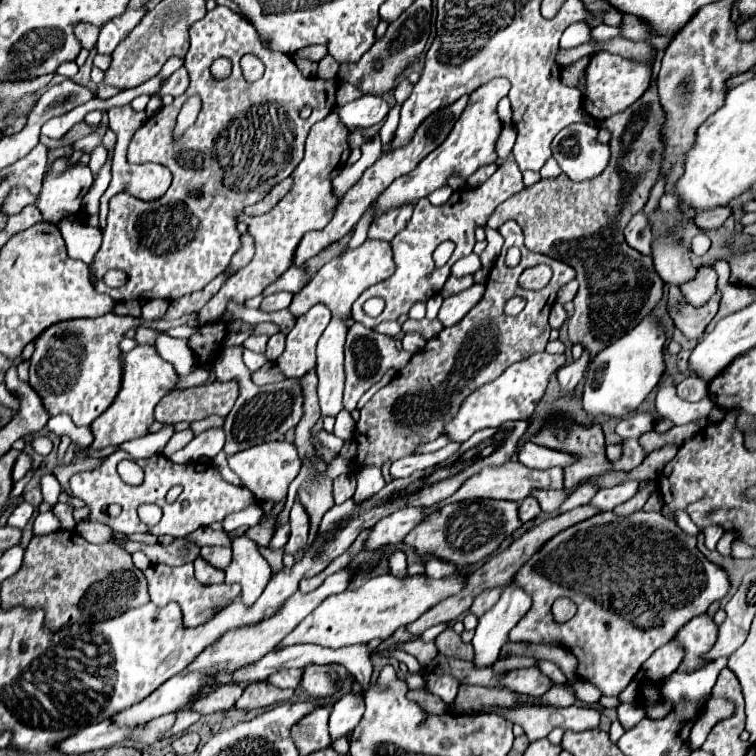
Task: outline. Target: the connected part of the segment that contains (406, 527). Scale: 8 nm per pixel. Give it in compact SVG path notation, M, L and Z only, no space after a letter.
M407 506L403 510L389 514L387 518L383 518L373 526L373 530L369 532L363 544L363 550L371 552L385 544L393 544L393 546L401 544L403 538L423 520L421 514L423 514L423 508L413 508L413 506Z

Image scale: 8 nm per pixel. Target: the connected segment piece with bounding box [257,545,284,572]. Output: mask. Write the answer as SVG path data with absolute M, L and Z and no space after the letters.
M257 545L257 547L259 548L259 552L261 552L262 556L268 561L273 572L278 572L284 567L283 549L272 551L259 545Z

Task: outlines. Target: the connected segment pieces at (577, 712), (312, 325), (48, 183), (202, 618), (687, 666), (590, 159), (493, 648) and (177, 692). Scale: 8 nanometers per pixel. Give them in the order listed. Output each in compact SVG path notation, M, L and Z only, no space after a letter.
M527 706L517 710L501 712L507 720L523 726L527 738L541 740L545 738L553 728L563 730L589 730L599 726L601 713L589 706L569 706L569 708L555 708L555 706Z
M317 304L307 314L297 318L295 328L287 336L287 348L277 360L279 370L287 378L301 378L315 366L315 346L331 317L332 313L328 308Z
M67 160L53 162L51 172L43 180L41 194L33 198L43 218L53 224L81 212L81 200L93 182L89 166L73 164L67 168Z
M153 564L145 570L145 578L147 578L147 590L149 590L150 600L159 607L166 606L169 602L177 602L181 606L181 614L183 614L183 626L195 628L207 620L211 620L215 614L215 608L221 602L227 600L237 600L241 596L241 586L229 586L227 582L223 584L213 584L213 586L205 586L201 582L195 580L193 576L193 564L185 564L185 566L167 566L167 564Z
M701 614L677 632L675 640L687 650L685 660L681 662L677 672L693 672L693 670L705 666L699 656L711 650L711 646L717 640L717 630L719 630L719 626L713 622L713 618L707 614Z
M571 124L563 128L553 144L553 158L561 170L573 180L583 182L595 178L609 164L611 150L597 140L597 128L587 124Z
M515 584L503 588L497 604L479 618L473 638L475 666L491 666L499 658L501 648L509 642L509 630L527 614L529 608L531 598L525 590Z
M177 674L169 682L161 684L149 698L113 714L109 720L117 726L135 726L151 722L163 714L169 714L189 702L197 692L203 690L203 678L201 674Z

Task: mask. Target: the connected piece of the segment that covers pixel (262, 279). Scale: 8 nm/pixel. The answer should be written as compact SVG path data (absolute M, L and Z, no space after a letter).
M333 110L325 120L317 122L305 140L305 158L301 164L293 170L291 178L293 184L289 192L283 196L283 200L267 214L263 216L245 216L245 224L249 234L255 240L255 256L253 260L241 268L235 276L231 276L221 290L199 310L199 324L209 324L217 320L223 312L229 300L245 302L257 294L261 294L269 284L273 284L283 272L293 264L293 254L303 238L305 232L321 230L329 224L329 218L333 218L335 204L341 200L333 192L333 178L343 170L347 158L349 158L349 144L347 144L345 126L339 122L337 110Z

